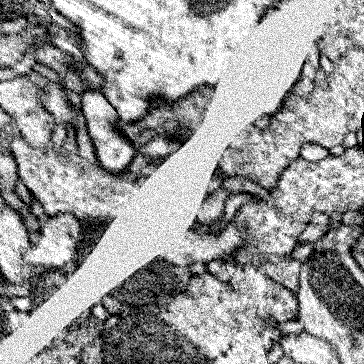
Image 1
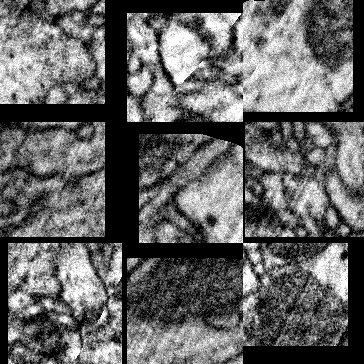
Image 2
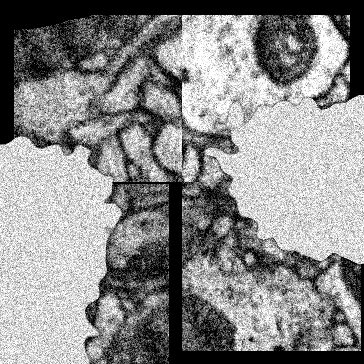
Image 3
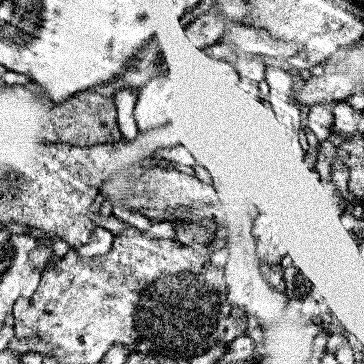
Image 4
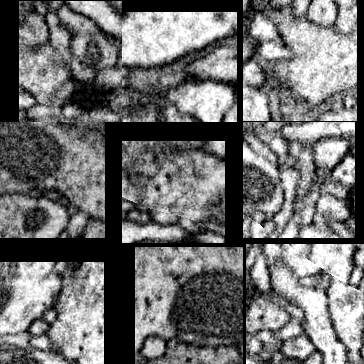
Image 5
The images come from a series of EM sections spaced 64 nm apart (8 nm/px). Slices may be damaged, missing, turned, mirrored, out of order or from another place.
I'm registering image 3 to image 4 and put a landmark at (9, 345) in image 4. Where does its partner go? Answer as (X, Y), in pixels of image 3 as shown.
(340, 342)

